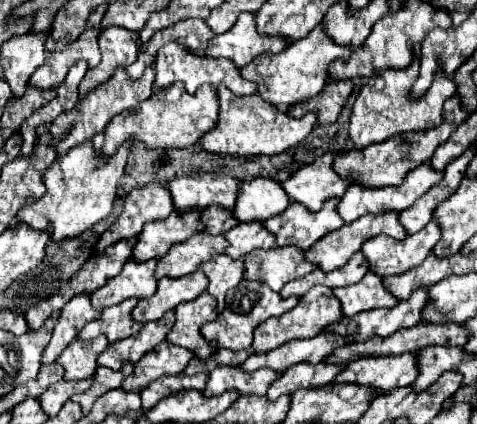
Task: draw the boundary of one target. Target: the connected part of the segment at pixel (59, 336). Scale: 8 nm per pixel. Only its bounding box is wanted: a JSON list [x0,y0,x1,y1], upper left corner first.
[43,294,101,364]

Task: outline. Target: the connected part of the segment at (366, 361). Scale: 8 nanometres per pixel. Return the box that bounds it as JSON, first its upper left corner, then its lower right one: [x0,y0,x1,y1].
[335,354,415,392]

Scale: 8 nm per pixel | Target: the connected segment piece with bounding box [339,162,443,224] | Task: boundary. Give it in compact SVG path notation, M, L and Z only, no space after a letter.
M427 162L427 164L421 164L419 168L415 168L413 172L409 172L405 176L403 184L399 184L399 186L383 186L383 188L353 188L353 186L349 186L339 202L339 214L349 224L365 214L379 214L379 212L387 212L387 210L401 212L401 210L409 208L419 196L423 196L431 186L435 186L441 178L443 178L443 172L435 172L435 168L431 168L431 162Z

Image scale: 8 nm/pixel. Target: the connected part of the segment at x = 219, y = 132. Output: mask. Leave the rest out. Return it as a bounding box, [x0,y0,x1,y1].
[201,84,317,156]

